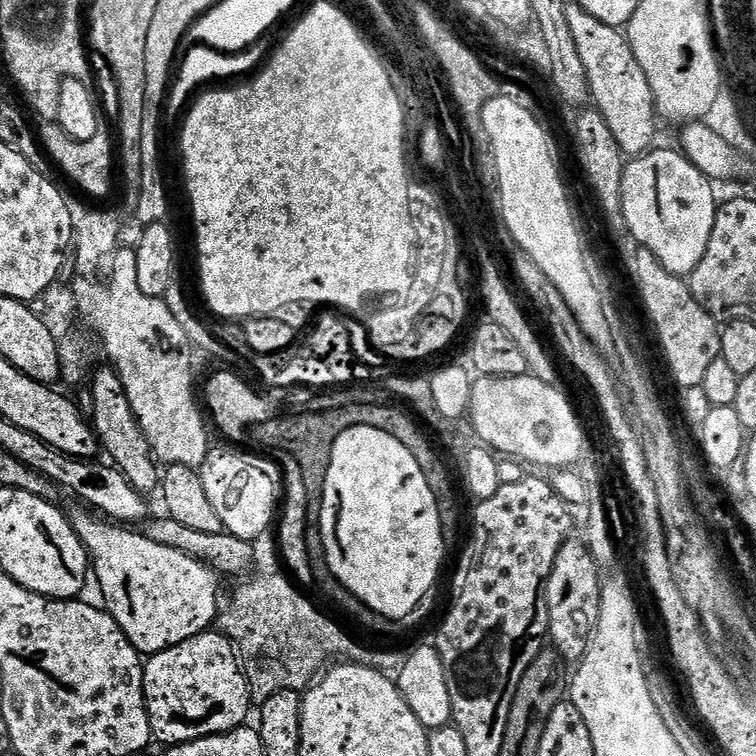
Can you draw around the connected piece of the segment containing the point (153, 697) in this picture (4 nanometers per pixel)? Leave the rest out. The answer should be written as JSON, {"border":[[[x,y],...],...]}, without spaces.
{"border":[[[219,631],[200,632],[194,638],[173,648],[151,653],[144,666],[144,701],[148,707],[148,717],[155,743],[163,746],[189,744],[207,736],[217,736],[223,732],[233,732],[245,723],[250,705],[248,679],[240,666],[232,642]]]}

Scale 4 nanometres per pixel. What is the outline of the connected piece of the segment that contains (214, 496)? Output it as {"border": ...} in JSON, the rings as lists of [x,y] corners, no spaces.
{"border":[[[213,447],[199,470],[202,486],[206,486],[206,494],[214,510],[218,510],[218,518],[222,518],[224,531],[231,536],[256,542],[271,524],[273,527],[278,516],[278,501],[282,496],[278,472],[273,465],[271,468],[266,461],[248,452]]]}

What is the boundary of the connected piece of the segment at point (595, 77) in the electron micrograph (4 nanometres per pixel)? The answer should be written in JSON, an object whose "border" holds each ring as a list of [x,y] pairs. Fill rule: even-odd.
{"border":[[[579,2],[568,3],[566,19],[574,37],[574,47],[582,58],[582,66],[586,66],[591,103],[605,119],[625,157],[644,155],[653,147],[658,113],[650,82],[646,82],[646,74],[642,66],[638,66],[638,58],[634,58],[627,35],[620,28],[594,18]]]}

